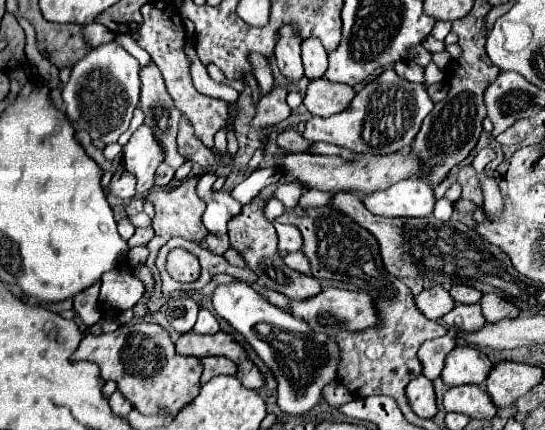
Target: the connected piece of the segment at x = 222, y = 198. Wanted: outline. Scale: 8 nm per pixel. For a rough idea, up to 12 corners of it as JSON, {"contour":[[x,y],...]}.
{"contour":[[214,171],[198,181],[206,201],[204,227],[226,235],[226,223],[240,213],[240,203],[214,191]]}

